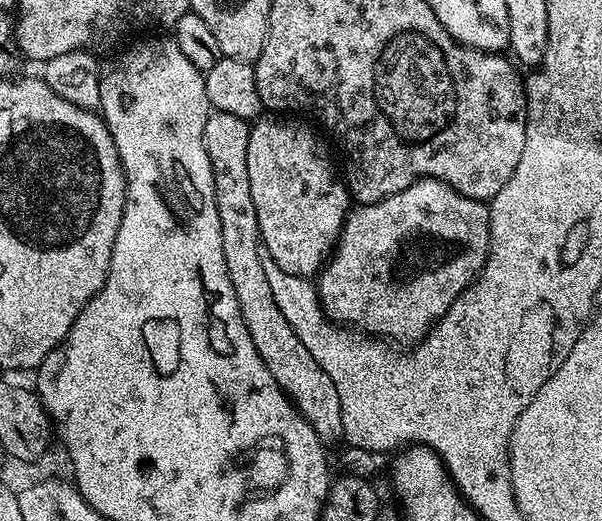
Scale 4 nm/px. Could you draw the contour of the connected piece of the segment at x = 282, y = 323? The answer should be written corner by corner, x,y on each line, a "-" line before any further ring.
217,110
208,114
205,120
203,143
213,172
213,192
217,200
217,216
221,220
221,252
225,252
227,275
233,284
233,292
237,292
237,304
241,308
245,328
249,328
249,336
261,360
265,360
265,368
273,372
273,380
277,380
319,439
324,444
339,444
343,442
343,425
337,388
333,388
329,372
313,360
309,348
297,340
297,332
293,332
289,320
285,320
281,308
277,308
277,300
273,300
269,279
261,265
257,208
253,208
253,191
249,189
250,135
248,119
229,116
229,112

